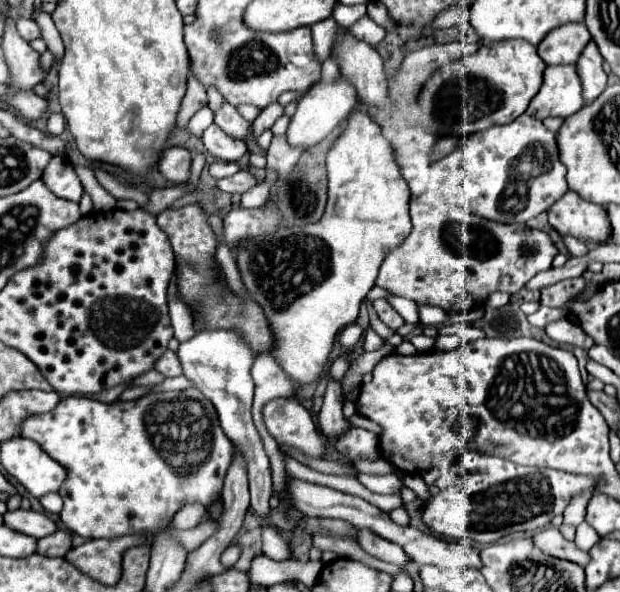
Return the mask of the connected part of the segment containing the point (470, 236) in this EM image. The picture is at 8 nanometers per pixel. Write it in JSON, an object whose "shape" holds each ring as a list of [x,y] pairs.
{"shape":[[[424,194],[410,198],[410,218],[412,232],[402,244],[398,244],[398,248],[386,254],[376,278],[376,286],[388,290],[394,296],[408,298],[416,304],[438,306],[446,312],[480,308],[484,300],[498,290],[510,294],[520,292],[530,278],[534,278],[542,270],[548,270],[554,256],[558,254],[550,236],[542,230],[530,230],[524,224],[498,224],[492,220],[482,220],[458,206],[452,206],[450,210],[446,206],[430,208],[424,200]]]}

